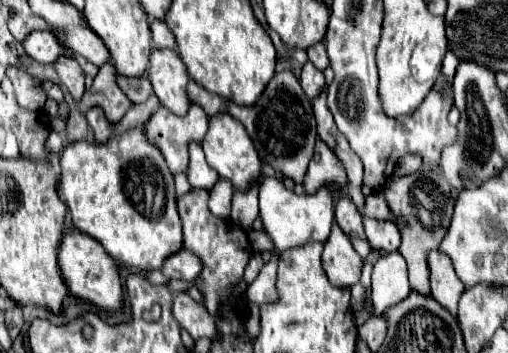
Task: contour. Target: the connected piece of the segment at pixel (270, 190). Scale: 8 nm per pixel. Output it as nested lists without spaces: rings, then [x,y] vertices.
[[[264,177],[260,185],[260,219],[264,231],[274,243],[272,259],[280,261],[280,255],[294,247],[302,247],[308,241],[324,243],[328,239],[330,225],[334,221],[334,201],[324,189],[316,191],[314,195],[298,195],[286,189],[276,177]]]

